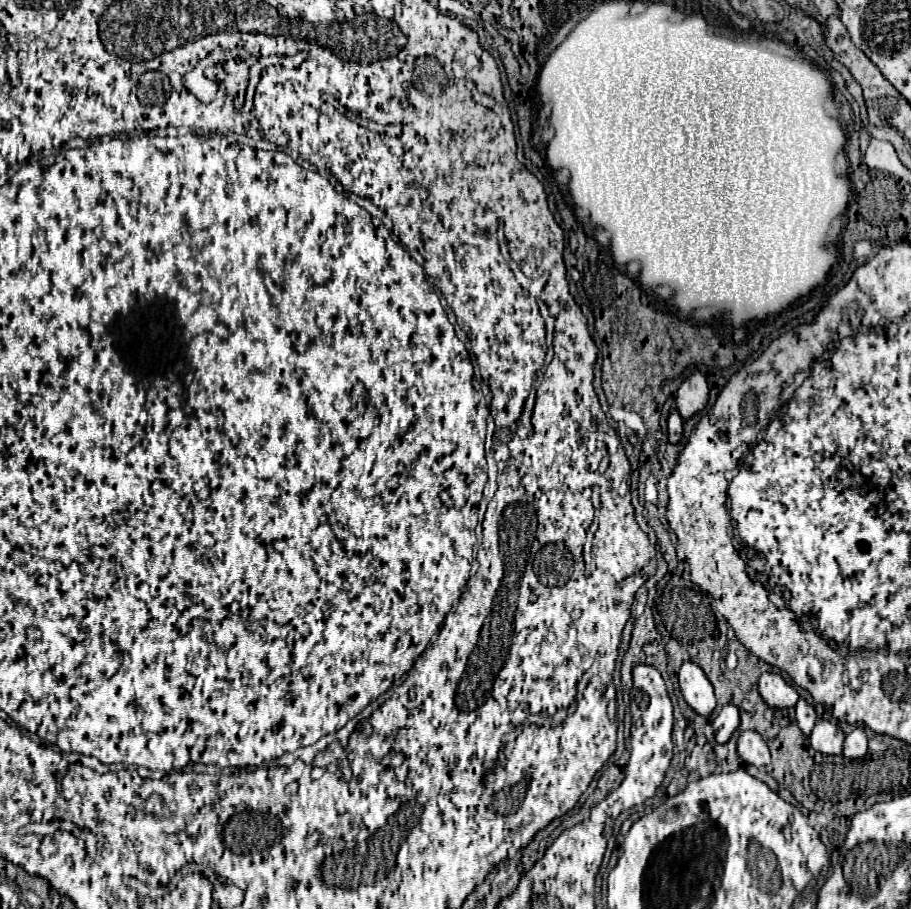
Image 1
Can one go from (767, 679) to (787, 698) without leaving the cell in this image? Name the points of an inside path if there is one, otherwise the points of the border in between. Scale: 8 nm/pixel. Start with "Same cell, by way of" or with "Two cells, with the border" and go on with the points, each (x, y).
Same cell, by way of (775, 690)

